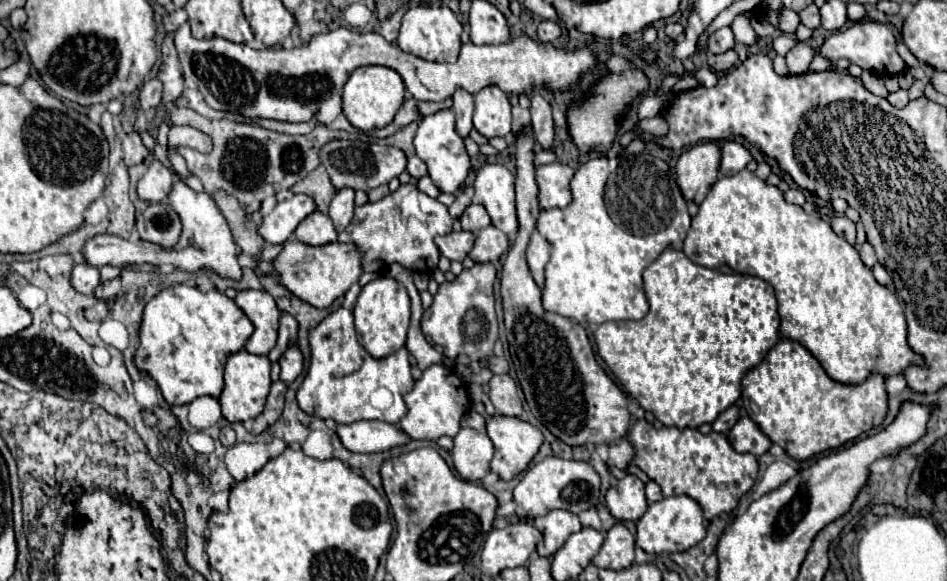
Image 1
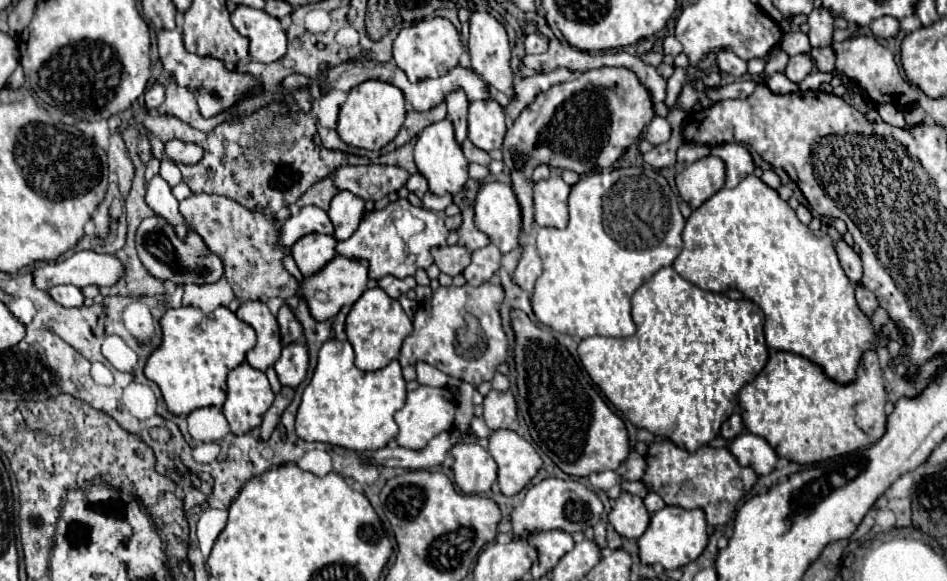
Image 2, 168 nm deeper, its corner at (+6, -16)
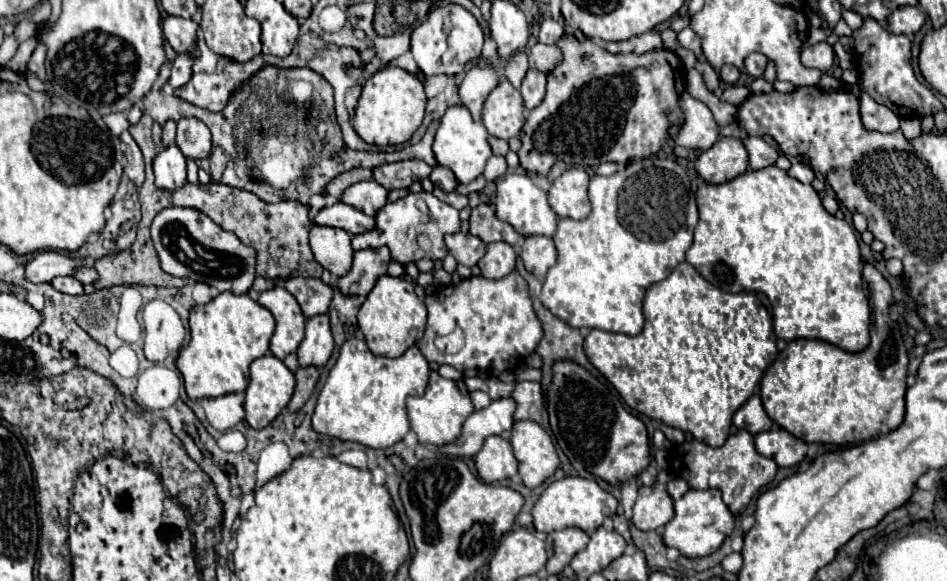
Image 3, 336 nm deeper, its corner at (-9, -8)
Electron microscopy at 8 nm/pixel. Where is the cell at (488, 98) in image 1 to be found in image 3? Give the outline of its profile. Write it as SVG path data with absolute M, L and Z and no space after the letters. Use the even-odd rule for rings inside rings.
M502 80L484 102L482 122L488 134L510 140L524 126L524 100L508 80Z

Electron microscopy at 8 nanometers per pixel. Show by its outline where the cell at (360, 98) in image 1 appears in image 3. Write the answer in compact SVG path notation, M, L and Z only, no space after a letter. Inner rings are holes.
M388 66L366 80L352 124L364 142L376 146L388 144L396 146L408 142L412 134L418 130L418 126L424 120L424 108L426 108L424 84L414 74L398 66Z

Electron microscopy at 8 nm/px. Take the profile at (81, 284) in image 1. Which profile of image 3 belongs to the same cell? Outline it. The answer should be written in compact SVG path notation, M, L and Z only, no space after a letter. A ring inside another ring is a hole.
M56 276L56 280L50 282L58 292L64 292L64 294L84 294L82 290L82 284L72 278L72 276Z

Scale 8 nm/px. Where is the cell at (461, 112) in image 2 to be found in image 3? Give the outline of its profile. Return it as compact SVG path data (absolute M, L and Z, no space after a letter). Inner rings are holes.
M492 64L486 66L472 66L466 72L466 78L460 84L460 100L472 112L476 122L482 120L482 104L488 94L498 86L500 76Z

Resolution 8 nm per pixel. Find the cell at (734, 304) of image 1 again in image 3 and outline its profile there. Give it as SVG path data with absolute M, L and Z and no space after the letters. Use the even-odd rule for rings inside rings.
M688 262L678 264L672 274L652 284L644 298L646 322L638 336L592 329L584 338L584 352L594 368L618 390L627 406L666 426L690 432L708 446L722 446L730 436L734 412L754 394L764 370L776 360L776 336L772 318L752 292L724 292L706 282Z

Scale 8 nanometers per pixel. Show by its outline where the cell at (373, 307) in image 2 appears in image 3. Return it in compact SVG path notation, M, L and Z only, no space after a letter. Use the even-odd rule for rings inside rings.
M380 276L366 302L358 312L358 326L364 332L366 344L372 354L398 358L410 346L414 346L424 336L426 326L426 306L418 300L414 286L402 278Z

